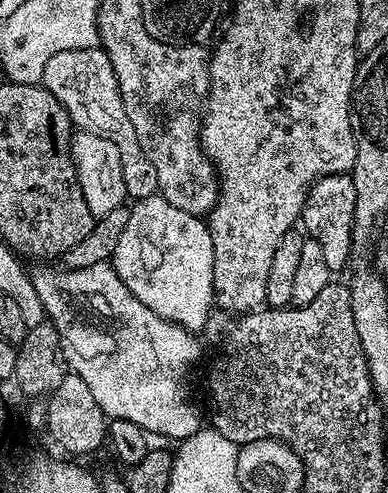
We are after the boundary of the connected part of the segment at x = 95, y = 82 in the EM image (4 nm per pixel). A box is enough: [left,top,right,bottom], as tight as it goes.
[40,47,157,199]

